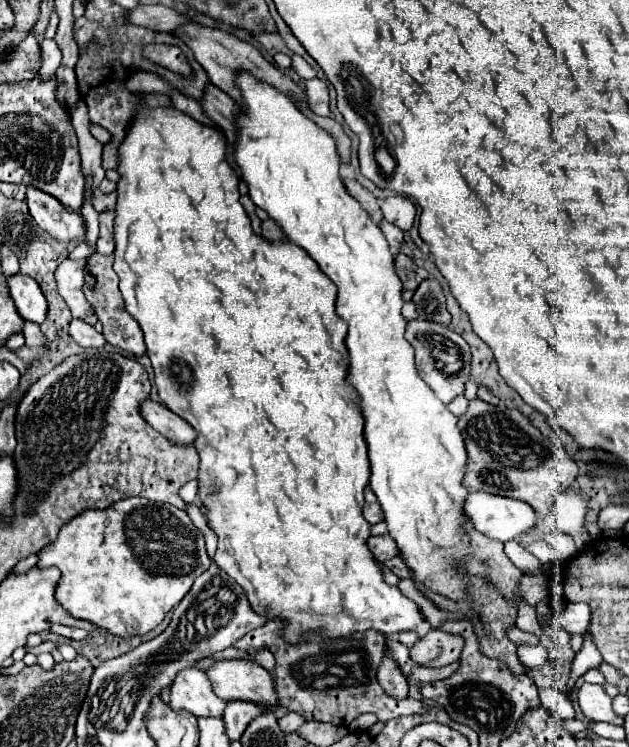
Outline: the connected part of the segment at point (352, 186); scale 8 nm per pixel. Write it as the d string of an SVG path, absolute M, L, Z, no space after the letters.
M345 179L343 183L345 183L347 191L349 191L349 193L361 203L361 207L371 215L371 219L373 219L375 223L381 223L381 221L383 221L383 213L381 213L381 209L379 209L377 197L375 197L373 193L369 193L365 187L361 187L355 179Z

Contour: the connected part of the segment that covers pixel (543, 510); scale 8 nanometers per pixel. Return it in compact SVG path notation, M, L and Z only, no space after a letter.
M481 399L469 401L467 413L457 421L465 439L467 467L463 485L471 491L485 491L527 501L541 517L549 513L555 499L575 481L577 463L563 447L553 445L517 409L495 407Z

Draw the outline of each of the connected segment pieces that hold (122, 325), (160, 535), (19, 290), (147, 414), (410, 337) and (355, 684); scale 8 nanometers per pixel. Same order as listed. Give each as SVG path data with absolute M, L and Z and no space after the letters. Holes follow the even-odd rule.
M93 253L87 259L87 267L85 267L85 285L83 291L87 295L87 301L91 303L91 307L95 309L95 315L99 317L99 321L103 323L103 335L107 339L107 343L111 343L113 347L129 353L129 355L145 355L145 343L143 343L143 331L141 327L135 323L135 319L131 319L131 315L127 315L123 297L119 295L119 277L113 271L113 255L105 257L101 253Z
M127 497L111 507L107 507L107 511L83 511L83 515L77 515L75 519L71 519L71 523L63 525L57 539L53 543L49 543L47 547L43 547L39 553L37 553L39 561L37 561L37 567L49 567L49 565L55 565L59 571L61 571L61 579L55 587L55 599L77 619L87 619L103 629L107 629L109 633L113 635L119 635L119 637L127 637L127 635L143 635L151 629L155 629L163 617L187 595L187 591L191 589L195 577L199 577L203 571L209 569L211 565L211 559L205 551L205 539L203 539L203 533L193 525L193 521L189 519L189 515L177 507L171 507L167 503L151 503L149 499L143 499L143 497Z
M23 273L9 277L7 283L9 283L11 297L15 301L19 315L27 321L43 323L47 319L49 303L45 299L39 283L35 283L35 279L31 279L29 275L23 275Z
M145 401L143 403L143 417L145 421L165 435L171 443L175 445L193 445L195 443L195 429L187 425L185 419L177 417L169 407L155 403L155 401Z
M413 319L407 323L407 331L405 331L405 339L413 345L415 349L415 361L417 361L417 369L421 373L421 379L435 391L435 395L443 401L449 403L455 395L461 395L465 389L465 383L471 375L471 353L469 353L469 345L467 341L453 329L439 325L439 323L431 323L431 321L423 321L423 319ZM443 357L461 357L463 367L457 373L445 373L443 367Z
M269 619L263 627L253 629L235 647L253 653L257 649L269 649L275 655L275 691L279 705L305 715L307 721L325 721L339 727L347 727L361 713L375 713L379 721L389 721L401 715L413 715L423 711L425 703L411 699L389 699L377 683L377 669L385 655L385 635L371 629L349 637L327 639L321 631L313 631L315 639L301 639L299 643L287 643L283 639L283 619Z

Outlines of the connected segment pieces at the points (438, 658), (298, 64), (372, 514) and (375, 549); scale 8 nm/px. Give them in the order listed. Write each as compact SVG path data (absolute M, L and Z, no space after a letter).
M429 629L429 633L411 647L411 659L423 667L445 667L457 661L461 651L461 635L445 633L441 629Z
M293 55L293 69L301 75L301 79L313 79L317 75L315 69L301 55Z
M365 503L363 505L363 517L369 523L379 523L379 521L383 521L383 509L379 507L379 503Z
M381 535L381 537L369 537L367 539L367 547L369 551L379 559L379 561L387 561L395 555L399 555L395 541L389 535Z

